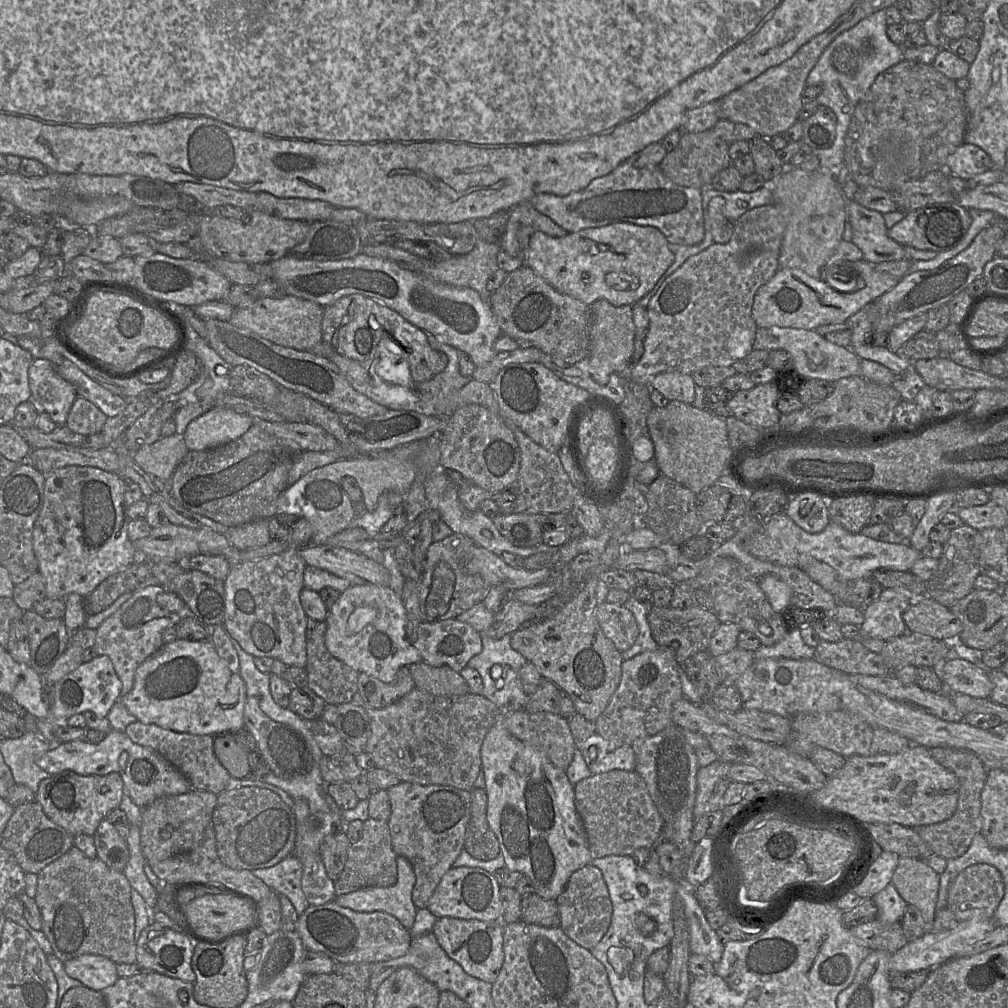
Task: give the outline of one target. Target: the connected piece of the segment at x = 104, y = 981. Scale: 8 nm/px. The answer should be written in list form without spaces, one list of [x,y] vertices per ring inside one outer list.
[[[84,954],[63,963],[69,977],[94,991],[103,991],[119,978],[117,964],[102,955]]]

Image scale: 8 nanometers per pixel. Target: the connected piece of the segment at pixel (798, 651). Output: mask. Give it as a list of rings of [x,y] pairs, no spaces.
[[[791,627],[784,638],[773,646],[761,645],[754,651],[755,660],[787,658],[793,660],[813,659],[815,648],[806,645],[800,635],[801,627]]]

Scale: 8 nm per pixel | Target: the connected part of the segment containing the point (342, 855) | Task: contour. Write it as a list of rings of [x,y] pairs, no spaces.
[[[335,833],[327,836],[319,848],[325,871],[333,881],[344,868],[350,843],[346,833]]]

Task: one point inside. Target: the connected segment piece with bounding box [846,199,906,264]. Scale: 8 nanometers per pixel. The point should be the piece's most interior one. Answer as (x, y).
(869, 233)

